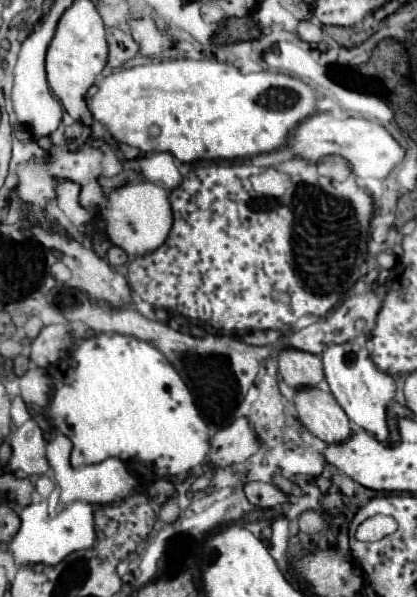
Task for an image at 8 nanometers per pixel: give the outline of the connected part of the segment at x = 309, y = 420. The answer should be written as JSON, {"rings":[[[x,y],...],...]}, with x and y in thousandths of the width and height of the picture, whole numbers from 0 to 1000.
{"rings":[[[763,648],[710,652],[705,685],[739,722],[777,742],[820,742],[844,725],[825,685],[791,658],[777,658]]]}

